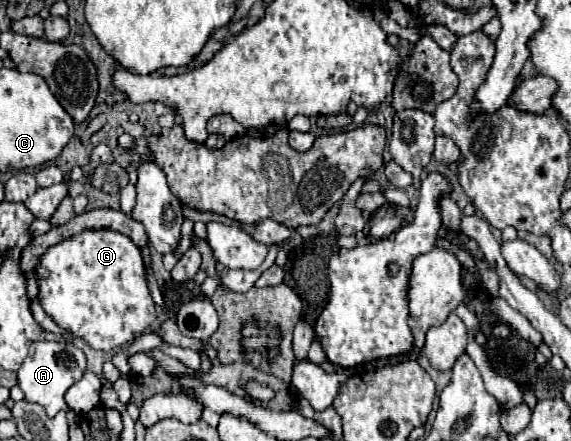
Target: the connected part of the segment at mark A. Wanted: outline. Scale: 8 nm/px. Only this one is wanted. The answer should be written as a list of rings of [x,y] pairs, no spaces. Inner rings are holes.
[[[39,341],[39,343],[31,343],[29,347],[29,355],[23,361],[21,369],[17,371],[19,377],[19,387],[25,393],[25,399],[31,403],[39,403],[45,407],[47,415],[53,417],[57,411],[65,409],[67,411],[67,419],[69,425],[75,423],[75,413],[69,411],[63,395],[65,391],[83,377],[85,373],[85,353],[81,349],[77,349],[71,343],[49,343],[49,341]]]

